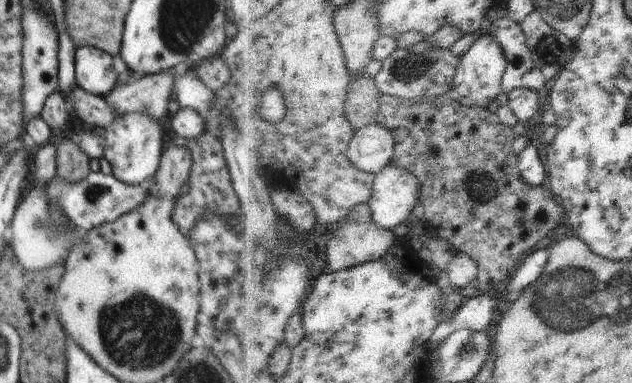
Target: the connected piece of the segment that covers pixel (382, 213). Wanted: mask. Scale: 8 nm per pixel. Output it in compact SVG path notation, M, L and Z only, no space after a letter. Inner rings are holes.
M391 163L376 174L374 196L369 201L374 211L372 222L393 230L409 219L422 201L419 177L407 168Z

